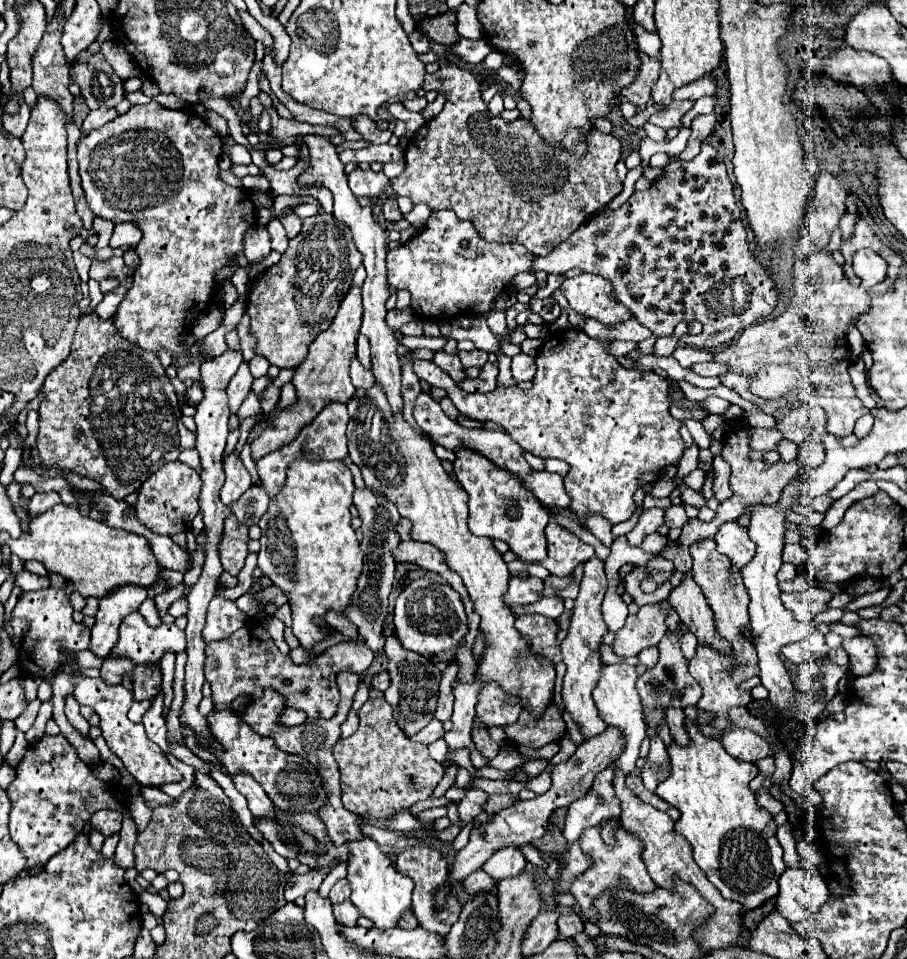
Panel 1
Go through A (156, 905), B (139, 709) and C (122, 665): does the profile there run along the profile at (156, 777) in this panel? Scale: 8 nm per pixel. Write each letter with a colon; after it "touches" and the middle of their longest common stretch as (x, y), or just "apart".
A: apart
B: touches (131, 718)
C: touches (108, 683)

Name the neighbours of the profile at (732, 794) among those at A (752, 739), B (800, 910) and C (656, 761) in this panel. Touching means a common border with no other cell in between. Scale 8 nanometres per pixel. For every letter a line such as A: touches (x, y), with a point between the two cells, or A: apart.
A: touches (734, 757)
B: touches (778, 881)
C: touches (670, 771)

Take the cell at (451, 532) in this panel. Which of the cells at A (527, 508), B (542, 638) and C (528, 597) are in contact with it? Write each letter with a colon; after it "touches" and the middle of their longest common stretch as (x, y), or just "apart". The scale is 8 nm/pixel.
A: touches (468, 513)
B: touches (528, 645)
C: touches (506, 591)

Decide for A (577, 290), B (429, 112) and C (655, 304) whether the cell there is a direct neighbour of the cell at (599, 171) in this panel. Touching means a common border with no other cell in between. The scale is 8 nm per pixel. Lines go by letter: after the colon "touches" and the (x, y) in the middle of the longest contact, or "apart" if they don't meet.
A: apart
B: touches (443, 106)
C: touches (571, 234)

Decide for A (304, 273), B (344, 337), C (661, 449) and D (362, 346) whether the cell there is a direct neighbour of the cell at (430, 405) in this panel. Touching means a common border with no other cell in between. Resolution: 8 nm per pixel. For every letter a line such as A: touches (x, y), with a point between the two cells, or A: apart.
A: apart
B: apart
C: touches (513, 439)
D: apart

